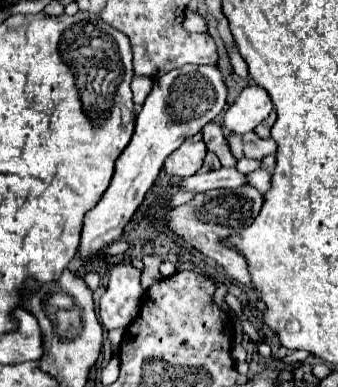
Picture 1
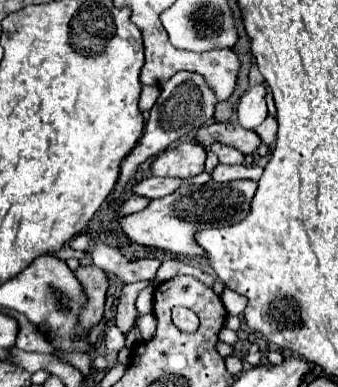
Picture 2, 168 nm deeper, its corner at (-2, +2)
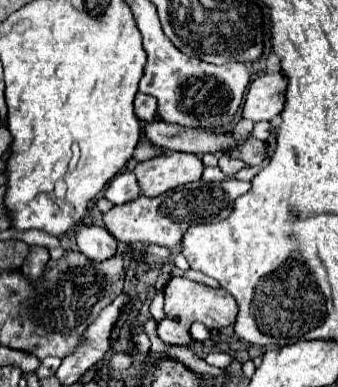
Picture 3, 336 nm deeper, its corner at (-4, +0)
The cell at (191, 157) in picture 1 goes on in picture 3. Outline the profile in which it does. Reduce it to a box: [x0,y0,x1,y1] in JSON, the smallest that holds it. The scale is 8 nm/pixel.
[132,152,202,196]

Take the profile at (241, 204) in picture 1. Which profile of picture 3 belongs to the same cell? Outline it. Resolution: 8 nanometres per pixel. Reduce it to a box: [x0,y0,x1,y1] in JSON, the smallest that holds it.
[102,178,250,248]

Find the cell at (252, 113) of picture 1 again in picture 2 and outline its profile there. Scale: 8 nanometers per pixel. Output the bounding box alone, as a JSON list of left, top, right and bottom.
[236,84,268,130]

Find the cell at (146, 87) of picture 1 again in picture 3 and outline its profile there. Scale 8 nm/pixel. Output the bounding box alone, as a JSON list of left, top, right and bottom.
[134,92,156,122]

